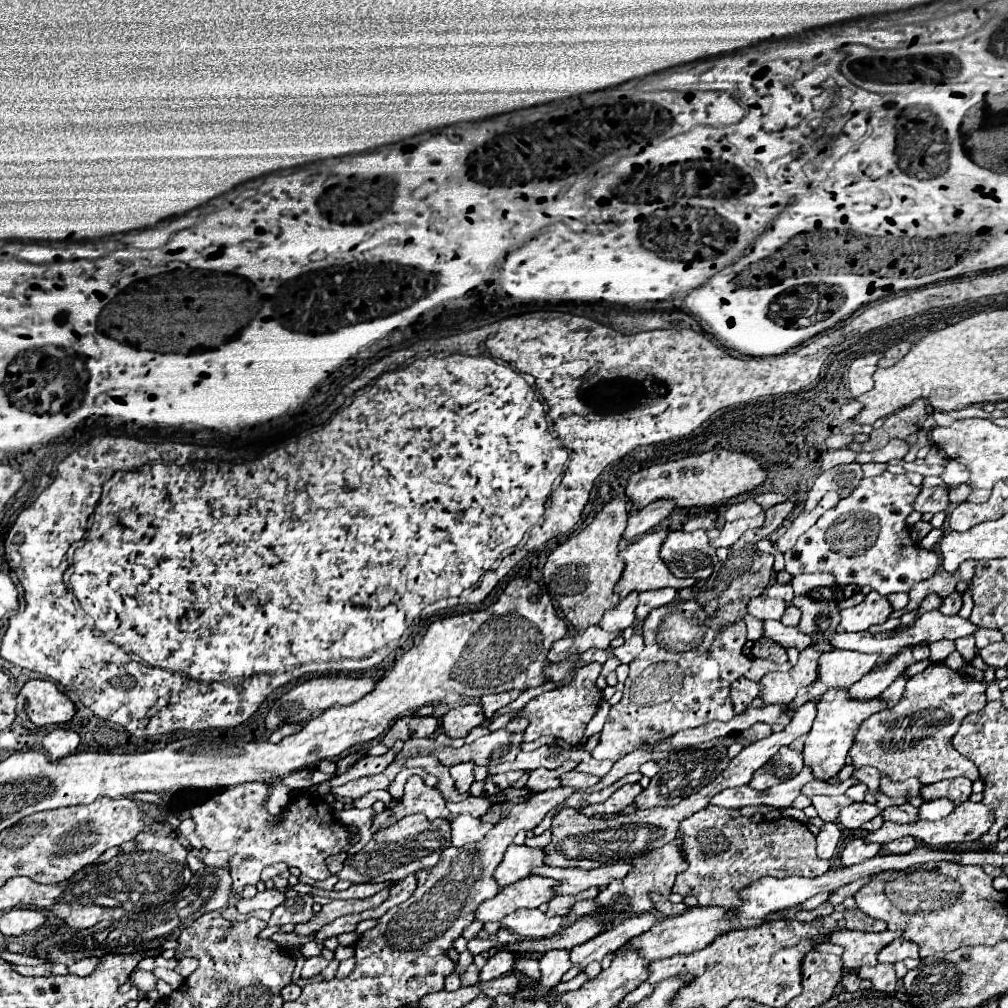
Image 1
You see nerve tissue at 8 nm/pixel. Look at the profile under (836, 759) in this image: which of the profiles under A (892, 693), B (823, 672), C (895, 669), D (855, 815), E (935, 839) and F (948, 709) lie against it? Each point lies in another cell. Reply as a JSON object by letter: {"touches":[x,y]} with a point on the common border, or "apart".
{"A":{"touches":[883,702]},"B":{"touches":[829,689]},"C":{"touches":[858,699]},"D":"apart","E":"apart","F":{"touches":[859,727]}}

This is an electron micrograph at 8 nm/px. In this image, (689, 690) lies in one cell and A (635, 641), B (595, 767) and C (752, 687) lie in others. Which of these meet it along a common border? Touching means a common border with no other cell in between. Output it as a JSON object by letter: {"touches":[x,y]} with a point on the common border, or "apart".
{"A":{"touches":[642,649]},"B":{"touches":[603,759]},"C":{"touches":[730,696]}}

